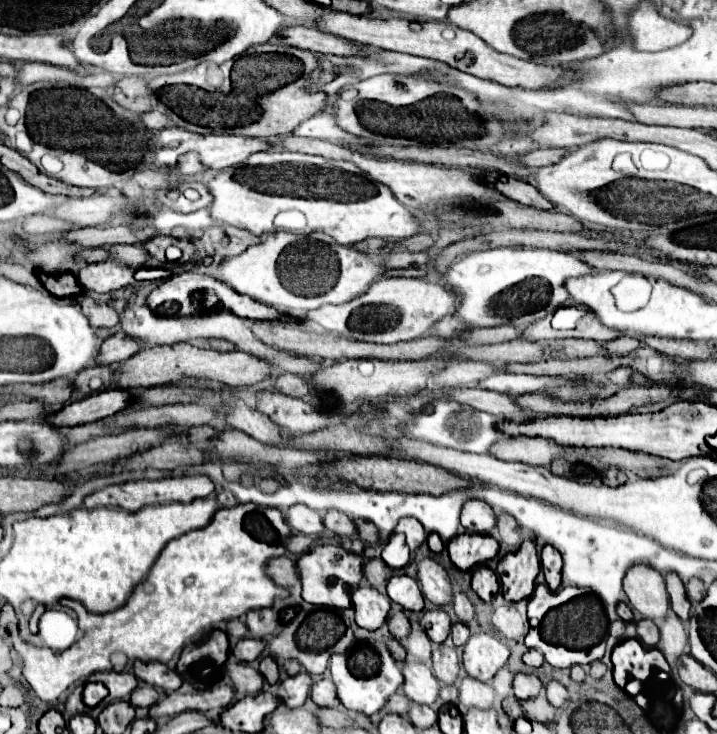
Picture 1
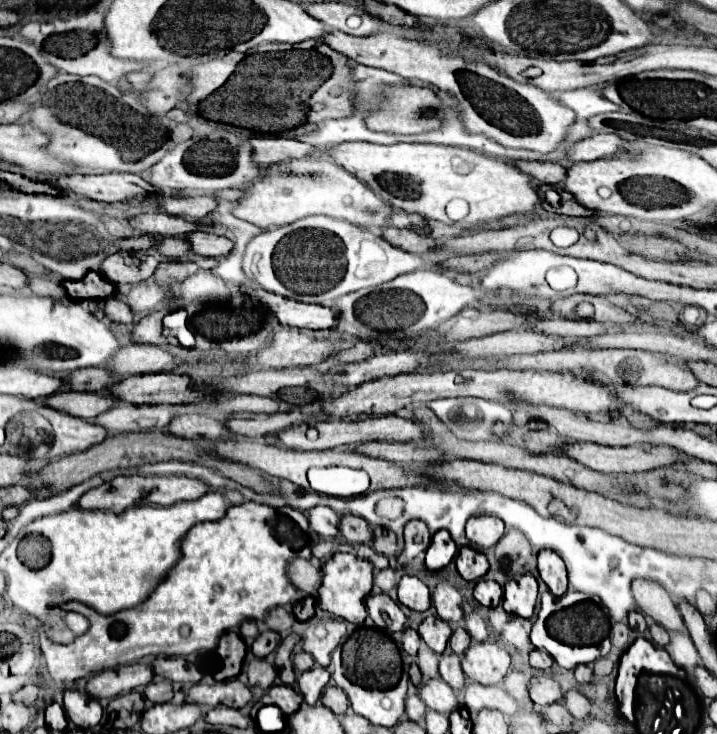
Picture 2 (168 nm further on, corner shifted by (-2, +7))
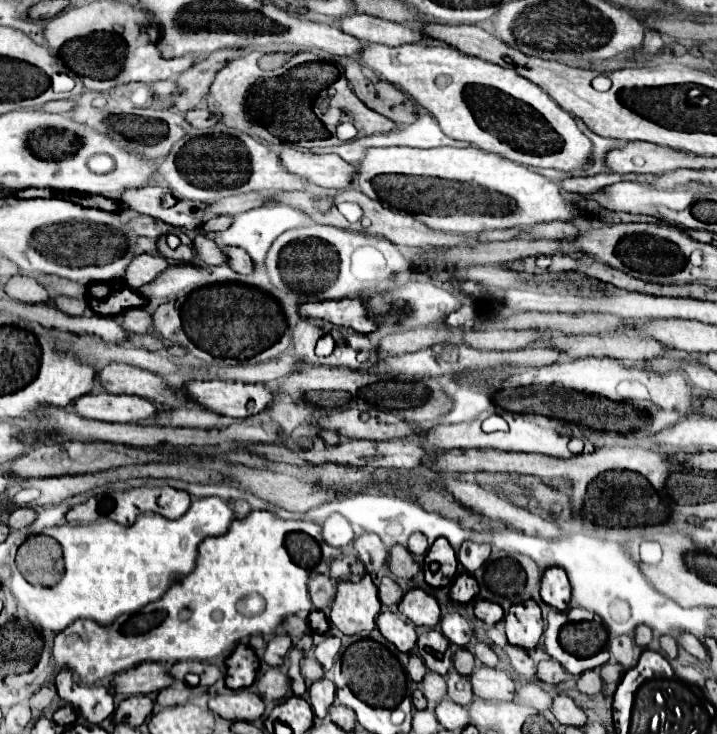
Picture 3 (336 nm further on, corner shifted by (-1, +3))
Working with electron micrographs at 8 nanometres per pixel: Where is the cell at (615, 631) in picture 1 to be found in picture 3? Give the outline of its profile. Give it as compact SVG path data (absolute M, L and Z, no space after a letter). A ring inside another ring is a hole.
M617 636L609 642L609 652L615 656L615 660L623 666L623 668L633 668L633 664L637 664L642 649L635 644L633 638L629 636Z

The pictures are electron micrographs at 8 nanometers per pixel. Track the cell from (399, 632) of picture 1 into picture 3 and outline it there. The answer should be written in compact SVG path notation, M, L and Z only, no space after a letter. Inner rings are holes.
M409 654L409 664L407 664L407 674L411 676L411 680L415 680L415 682L419 682L423 676L425 676L425 664L423 664L423 660L417 656L417 654Z

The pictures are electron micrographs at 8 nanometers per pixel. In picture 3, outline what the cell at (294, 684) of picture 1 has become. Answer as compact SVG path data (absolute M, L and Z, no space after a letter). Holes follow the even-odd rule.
M329 678L315 680L309 686L309 700L311 700L311 708L317 718L327 716L327 710L333 704L333 698L335 698L335 684Z

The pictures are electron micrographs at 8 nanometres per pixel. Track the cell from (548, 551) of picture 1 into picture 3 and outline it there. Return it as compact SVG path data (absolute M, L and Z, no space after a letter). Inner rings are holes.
M551 566L545 570L541 578L541 598L545 604L557 610L565 610L569 606L571 586L569 586L569 580L563 568Z

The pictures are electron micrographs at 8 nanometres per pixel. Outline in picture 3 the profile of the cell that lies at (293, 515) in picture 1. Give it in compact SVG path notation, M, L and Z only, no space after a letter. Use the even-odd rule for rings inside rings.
M331 514L321 526L321 534L329 546L337 546L337 548L347 546L355 540L355 532L351 524L341 514Z

